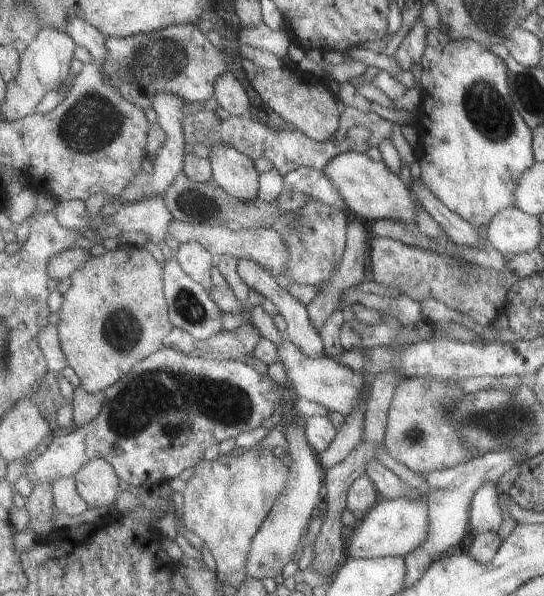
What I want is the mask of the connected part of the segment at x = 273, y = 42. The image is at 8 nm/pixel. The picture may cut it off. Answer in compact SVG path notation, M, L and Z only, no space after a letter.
M266 23L254 27L244 26L238 34L238 43L242 46L252 46L263 50L271 51L277 56L286 57L290 41L286 31L280 28L274 31Z

